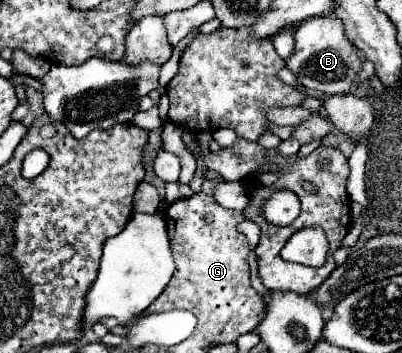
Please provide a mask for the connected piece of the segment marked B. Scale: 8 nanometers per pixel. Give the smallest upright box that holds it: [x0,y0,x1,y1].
[287,17,363,95]

